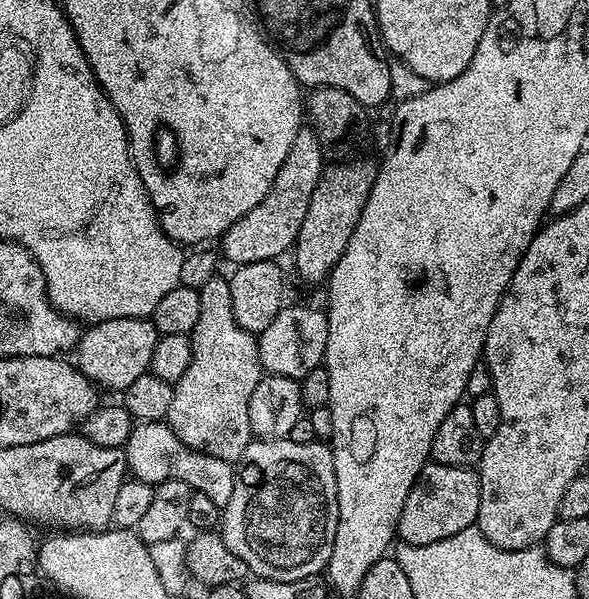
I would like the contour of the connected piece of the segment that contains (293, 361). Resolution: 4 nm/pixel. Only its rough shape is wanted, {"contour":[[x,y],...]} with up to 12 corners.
{"contour":[[284,306],[257,333],[272,376],[301,381],[323,367],[321,307]]}

